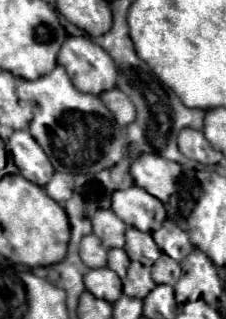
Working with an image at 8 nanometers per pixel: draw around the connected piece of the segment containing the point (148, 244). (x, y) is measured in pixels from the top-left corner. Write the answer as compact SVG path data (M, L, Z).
M127 227L125 237L127 237L127 243L125 243L123 249L127 251L131 261L143 261L143 263L151 261L153 263L153 261L159 259L161 251L155 245L151 233L143 233L143 231L135 229L135 227Z

